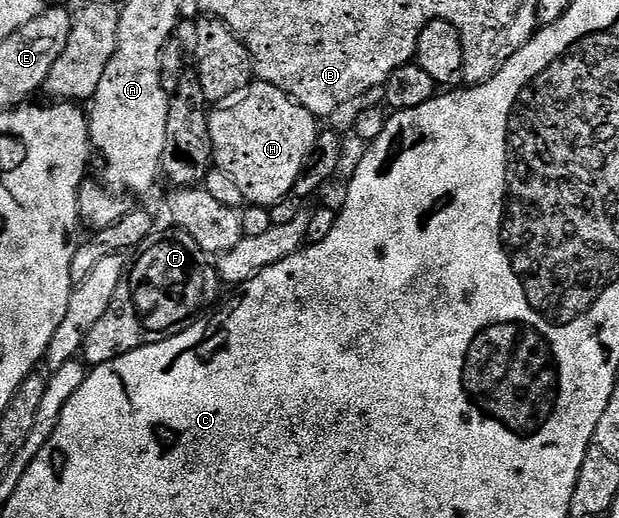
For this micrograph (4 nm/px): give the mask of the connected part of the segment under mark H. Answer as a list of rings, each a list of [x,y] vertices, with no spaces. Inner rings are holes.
[[[256,80],[244,89],[239,99],[227,106],[217,107],[208,117],[215,167],[226,170],[226,174],[234,178],[234,183],[241,188],[249,205],[270,209],[273,204],[292,195],[292,188],[303,175],[309,156],[315,150],[318,135],[316,124],[318,124],[317,117],[297,100],[278,90],[278,86]]]

